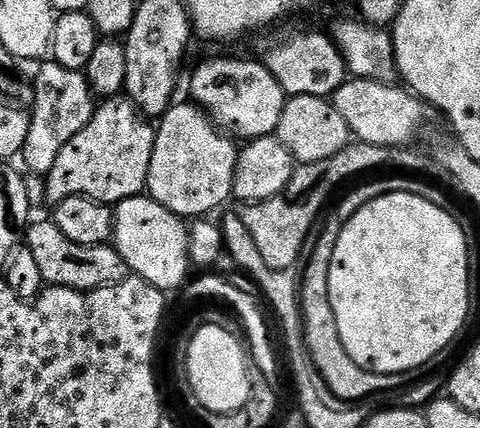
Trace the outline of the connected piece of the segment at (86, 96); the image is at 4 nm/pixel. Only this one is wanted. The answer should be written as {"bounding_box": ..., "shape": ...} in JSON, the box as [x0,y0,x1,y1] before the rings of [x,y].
{"bounding_box":[22,60,98,176],"shape":[[[51,60],[41,61],[37,66],[40,67],[32,82],[34,100],[30,107],[30,132],[26,132],[22,159],[23,169],[29,175],[47,176],[50,168],[54,168],[54,160],[58,160],[58,152],[62,152],[62,148],[66,148],[66,144],[70,144],[70,140],[74,140],[74,136],[78,136],[78,132],[90,124],[96,115],[98,102],[83,72],[62,68],[62,64]]]}

